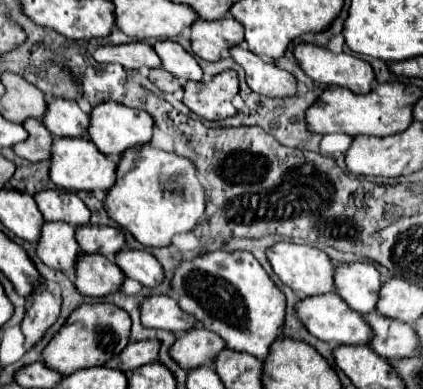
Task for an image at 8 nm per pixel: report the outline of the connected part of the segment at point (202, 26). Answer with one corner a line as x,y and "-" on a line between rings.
233,16
225,20
197,20
191,26
191,48
193,52
209,62
221,60
221,52
243,42
243,24

